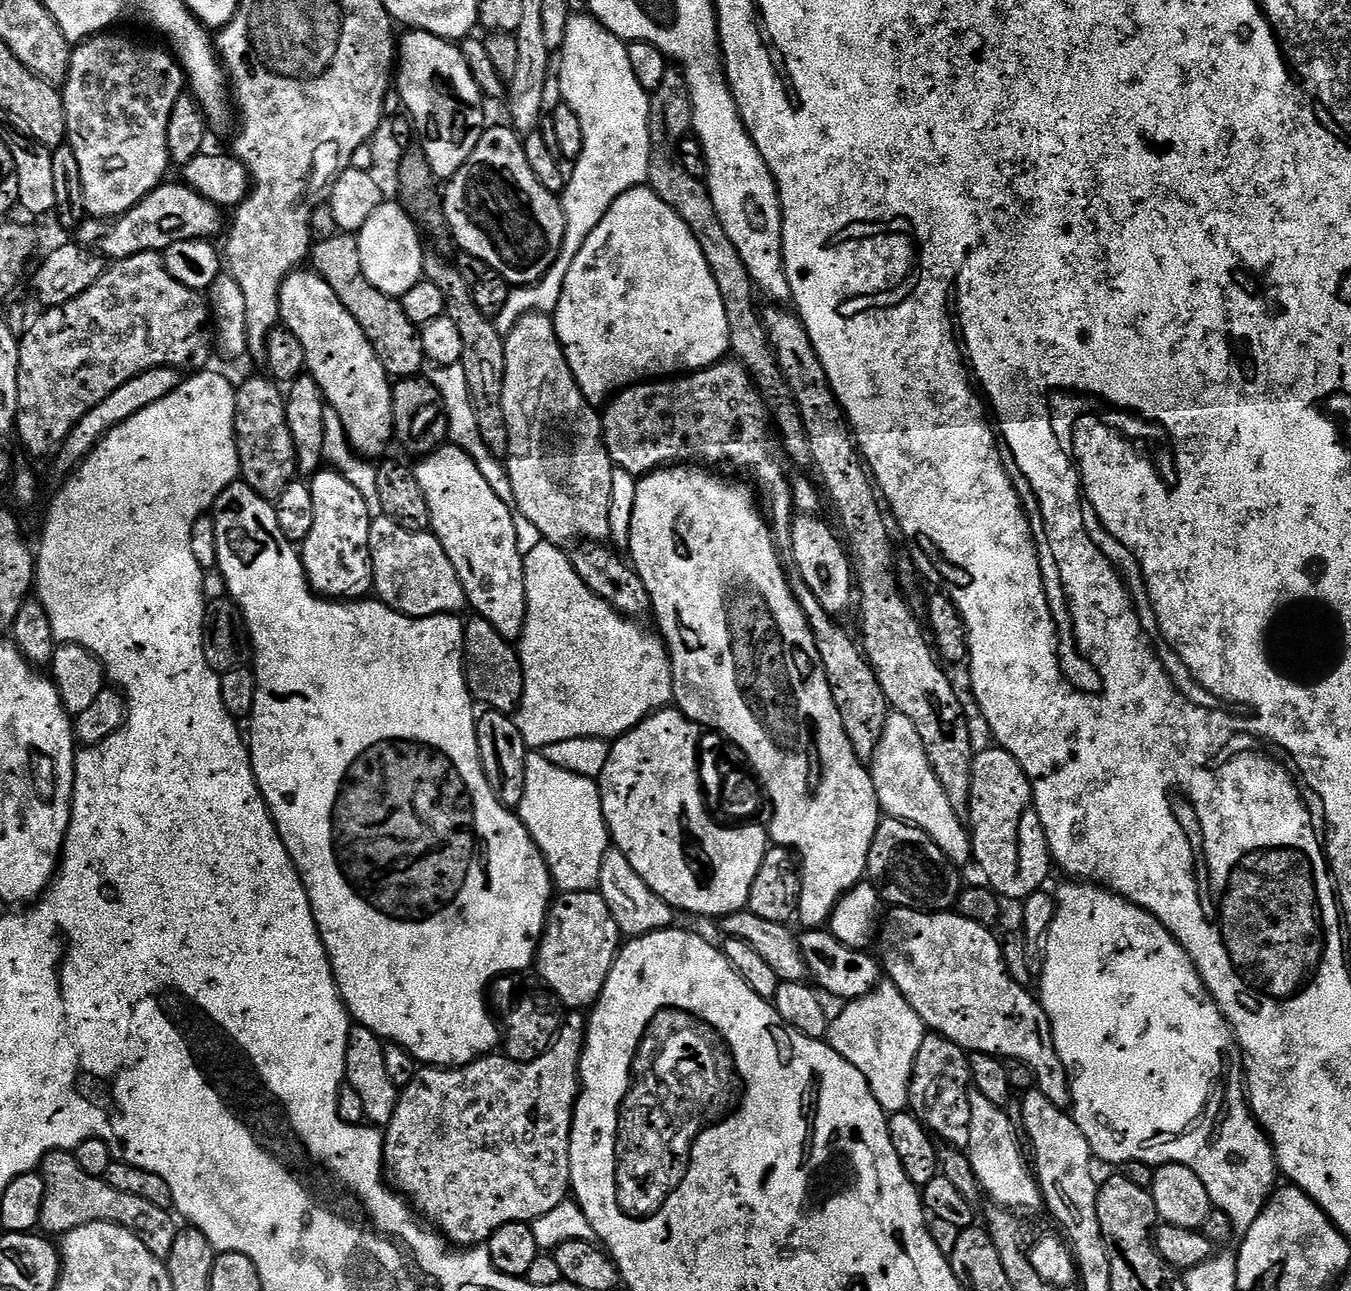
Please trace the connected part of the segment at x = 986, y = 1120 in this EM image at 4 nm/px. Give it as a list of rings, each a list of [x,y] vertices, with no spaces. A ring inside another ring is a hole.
[[[969,1091],[970,1102],[970,1142],[967,1146],[968,1161],[974,1170],[977,1182],[981,1189],[992,1199],[993,1205],[1009,1209],[1017,1214],[1032,1212],[1041,1207],[1042,1197],[1040,1185],[1033,1173],[1030,1164],[1024,1161],[1020,1153],[1022,1136],[1012,1125],[1012,1120],[1005,1109],[996,1108],[990,1098],[984,1098],[978,1091]]]

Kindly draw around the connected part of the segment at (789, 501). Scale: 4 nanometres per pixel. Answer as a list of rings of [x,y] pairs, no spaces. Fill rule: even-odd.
[[[728,358],[679,378],[660,378],[655,382],[633,384],[607,401],[602,412],[602,423],[608,456],[615,467],[626,470],[631,476],[646,476],[665,466],[716,466],[712,464],[733,464],[738,471],[748,472],[747,479],[762,497],[766,519],[772,529],[772,539],[780,546],[791,545],[796,506],[792,497],[790,473],[784,469],[785,461],[770,427],[770,409],[760,395],[756,381],[739,360]]]

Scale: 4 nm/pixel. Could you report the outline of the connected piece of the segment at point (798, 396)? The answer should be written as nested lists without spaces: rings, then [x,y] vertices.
[[[768,307],[772,308],[763,309],[762,312],[768,341],[804,423],[804,433],[808,435],[814,468],[820,471],[819,483],[827,499],[832,499],[836,516],[844,527],[846,548],[858,581],[860,624],[864,627],[862,651],[867,656],[868,663],[876,669],[876,677],[889,705],[895,711],[906,714],[910,722],[914,722],[914,730],[918,730],[918,738],[922,738],[926,758],[930,758],[930,766],[950,806],[954,806],[954,814],[967,817],[972,797],[974,747],[972,748],[972,732],[968,729],[964,704],[960,701],[955,686],[943,672],[945,669],[938,663],[925,629],[924,632],[920,629],[911,606],[900,593],[900,584],[892,573],[892,540],[888,537],[889,521],[886,519],[885,509],[878,499],[869,469],[854,443],[844,410],[836,401],[826,378],[826,370],[810,342],[808,331],[799,316],[787,316],[776,309],[779,307]]]

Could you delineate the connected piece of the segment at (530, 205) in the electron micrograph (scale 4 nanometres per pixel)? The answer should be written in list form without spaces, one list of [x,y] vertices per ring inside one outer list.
[[[485,127],[482,138],[478,138],[478,146],[474,146],[470,158],[466,158],[458,174],[447,181],[443,193],[448,228],[452,231],[455,247],[498,270],[509,285],[532,284],[541,280],[546,270],[554,266],[566,234],[564,205],[557,193],[546,190],[546,186],[534,178],[534,170],[530,170],[530,162],[526,162],[521,133],[515,128]]]

